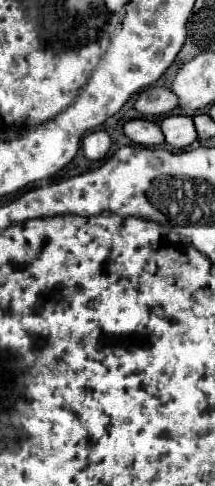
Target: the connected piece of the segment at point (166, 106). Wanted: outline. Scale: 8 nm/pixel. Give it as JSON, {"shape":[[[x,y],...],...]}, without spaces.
{"shape":[[[159,86],[143,90],[133,104],[133,108],[141,116],[163,116],[171,112],[175,106],[177,106],[177,98],[167,88],[159,88]]]}

